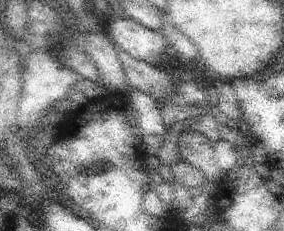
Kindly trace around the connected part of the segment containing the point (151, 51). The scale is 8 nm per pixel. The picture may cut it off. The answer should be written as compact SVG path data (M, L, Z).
M116 18L109 25L110 37L132 57L155 63L158 55L162 55L169 45L164 34L142 25L139 21L126 18Z

